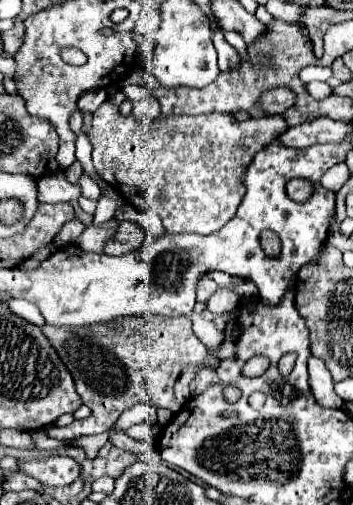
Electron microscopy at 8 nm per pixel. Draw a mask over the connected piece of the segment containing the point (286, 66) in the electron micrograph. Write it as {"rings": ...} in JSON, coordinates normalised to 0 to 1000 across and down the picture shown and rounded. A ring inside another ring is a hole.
{"rings":[[[776,44],[759,51],[754,71],[742,71],[742,79],[720,83],[714,91],[703,91],[703,107],[708,107],[708,123],[697,123],[686,115],[686,131],[680,139],[663,147],[657,143],[623,143],[618,158],[589,166],[584,174],[493,174],[493,178],[470,178],[459,174],[442,154],[431,147],[397,147],[397,143],[374,143],[337,158],[337,170],[351,172],[368,166],[399,166],[414,170],[453,202],[459,210],[459,230],[476,226],[538,226],[538,230],[561,230],[561,226],[595,226],[595,222],[623,222],[623,226],[663,226],[674,218],[703,222],[714,234],[742,234],[754,230],[754,222],[737,210],[737,186],[748,178],[765,174],[793,174],[810,170],[827,182],[867,182],[867,166],[850,162],[844,143],[861,131],[878,127],[912,127],[895,119],[895,111],[884,107],[878,83],[850,67],[850,59],[833,48],[805,48],[805,44]]]}

